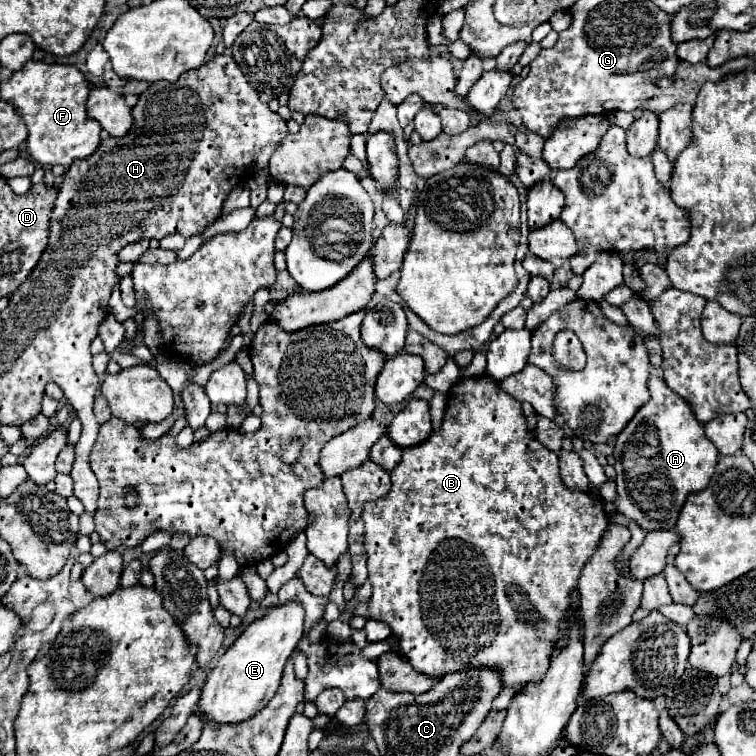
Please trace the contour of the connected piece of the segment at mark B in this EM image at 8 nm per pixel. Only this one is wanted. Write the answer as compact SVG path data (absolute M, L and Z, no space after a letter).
M486 375L460 379L452 385L446 395L446 411L440 431L432 433L420 445L404 449L402 461L394 467L390 477L392 487L388 495L366 503L362 511L364 545L368 553L368 581L374 589L370 597L370 619L384 621L390 627L392 635L398 639L400 653L418 673L444 677L450 673L460 673L464 669L492 669L498 673L502 687L510 687L514 691L522 691L528 683L540 683L548 671L552 649L560 639L560 621L570 611L570 599L578 587L580 571L594 555L600 539L610 525L602 497L564 485L558 473L556 453L546 449L534 435L526 431L520 401L510 399L510 395L506 395L498 387L498 383Z

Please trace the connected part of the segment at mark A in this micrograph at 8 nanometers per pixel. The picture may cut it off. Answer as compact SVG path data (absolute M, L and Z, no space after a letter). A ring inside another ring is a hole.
M650 375L648 389L650 401L638 409L616 437L614 469L618 473L618 501L608 507L616 507L644 531L674 529L686 495L702 491L708 485L720 453L704 435L704 427L692 413L690 403L674 395L662 377ZM648 433L654 435L654 439L646 439Z

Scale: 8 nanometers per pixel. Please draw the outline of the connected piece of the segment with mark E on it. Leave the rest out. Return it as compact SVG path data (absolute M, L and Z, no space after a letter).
M298 599L288 603L274 603L266 613L252 621L232 647L220 657L216 667L208 673L202 687L198 711L206 721L216 723L238 723L258 713L276 693L282 677L284 663L304 635L304 605Z

